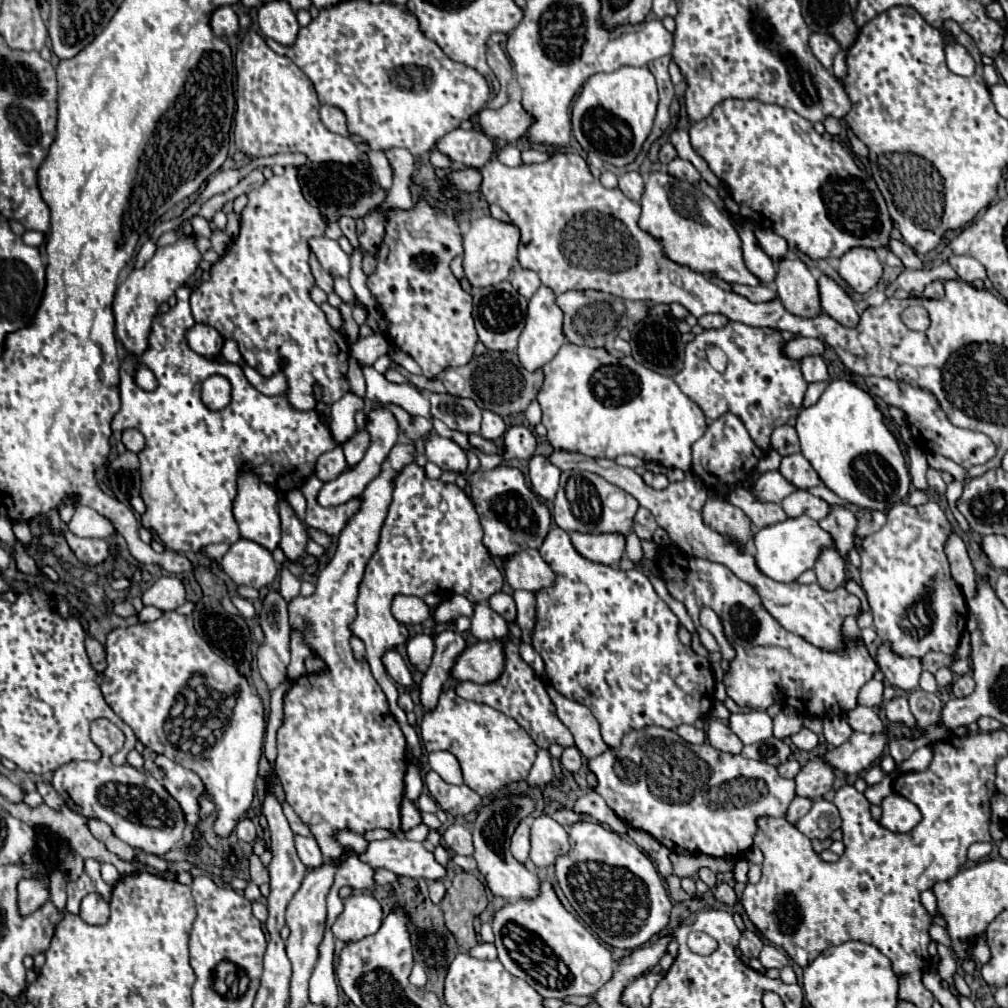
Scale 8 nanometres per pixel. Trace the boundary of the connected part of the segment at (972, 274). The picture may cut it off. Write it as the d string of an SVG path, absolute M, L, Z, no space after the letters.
M951 255L947 259L947 263L957 271L959 279L967 281L967 283L973 283L975 279L985 279L985 267L975 259L975 257L959 257L959 255Z

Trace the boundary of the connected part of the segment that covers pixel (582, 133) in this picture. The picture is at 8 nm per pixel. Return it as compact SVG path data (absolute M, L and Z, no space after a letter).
M647 65L645 67L619 67L619 71L613 71L613 73L593 75L591 79L587 79L577 101L573 103L573 135L585 151L595 149L595 151L599 151L599 155L605 163L615 165L615 167L625 167L627 163L631 163L637 157L643 141L651 133L657 99L659 99L657 83Z

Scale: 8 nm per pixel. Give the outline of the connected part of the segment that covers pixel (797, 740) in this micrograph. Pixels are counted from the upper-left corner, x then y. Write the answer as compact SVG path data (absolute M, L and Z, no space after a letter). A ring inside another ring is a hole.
M801 729L799 733L795 733L793 737L791 737L791 741L793 741L793 745L797 745L799 749L803 749L803 751L811 751L811 749L815 749L815 745L817 745L817 735L813 733L813 731L809 731L809 729Z

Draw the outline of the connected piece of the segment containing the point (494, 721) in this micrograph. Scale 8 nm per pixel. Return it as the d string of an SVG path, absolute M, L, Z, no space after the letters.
M445 689L437 707L423 717L421 741L427 753L453 753L461 765L465 785L479 795L493 795L511 783L523 781L535 759L535 743L515 719L485 703L459 699L453 689Z

